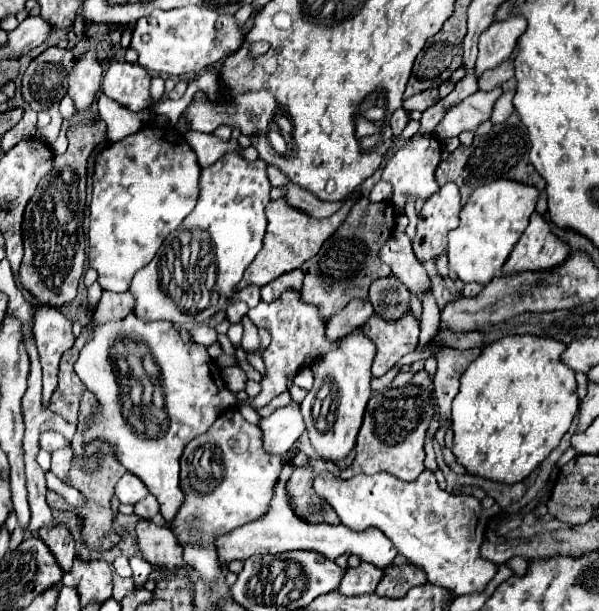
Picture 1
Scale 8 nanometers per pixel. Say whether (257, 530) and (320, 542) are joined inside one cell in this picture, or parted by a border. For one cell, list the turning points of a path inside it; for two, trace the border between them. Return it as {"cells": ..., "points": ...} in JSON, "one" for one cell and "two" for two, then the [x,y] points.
{"cells":"one","points":[[298,538]]}

